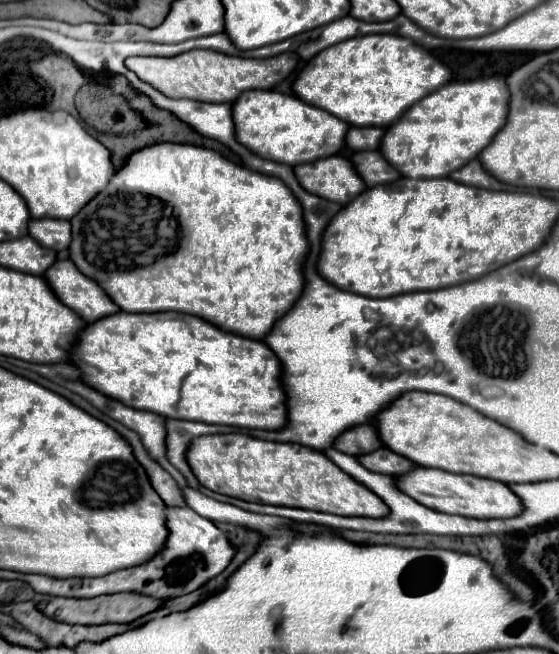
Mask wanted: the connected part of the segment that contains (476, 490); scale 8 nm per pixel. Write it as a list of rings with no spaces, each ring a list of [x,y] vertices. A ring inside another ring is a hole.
[[[417,466],[413,468],[413,472],[409,472],[409,476],[397,476],[395,484],[401,492],[411,496],[415,502],[437,512],[449,510],[451,515],[475,519],[511,518],[521,512],[521,500],[507,488],[507,484],[489,478],[451,474],[445,470]]]

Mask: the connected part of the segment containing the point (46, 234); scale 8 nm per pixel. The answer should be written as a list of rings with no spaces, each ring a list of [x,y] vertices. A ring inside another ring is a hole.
[[[29,220],[29,236],[41,246],[55,252],[67,250],[71,242],[71,226],[67,220]]]

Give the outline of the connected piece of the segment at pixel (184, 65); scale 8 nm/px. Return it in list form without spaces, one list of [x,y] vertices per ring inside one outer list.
[[[189,50],[171,58],[149,56],[151,60],[127,58],[125,66],[137,74],[139,80],[145,80],[149,86],[157,88],[167,98],[189,98],[199,102],[227,102],[231,104],[243,90],[269,90],[283,78],[287,78],[299,64],[295,52],[285,52],[273,58],[237,58],[227,56],[215,50]]]

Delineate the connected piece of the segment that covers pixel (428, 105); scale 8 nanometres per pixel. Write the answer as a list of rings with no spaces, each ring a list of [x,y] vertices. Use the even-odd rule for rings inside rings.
[[[485,78],[475,82],[449,82],[445,88],[419,100],[385,130],[379,152],[399,168],[405,178],[445,178],[459,170],[493,140],[507,120],[509,90],[503,78]]]

